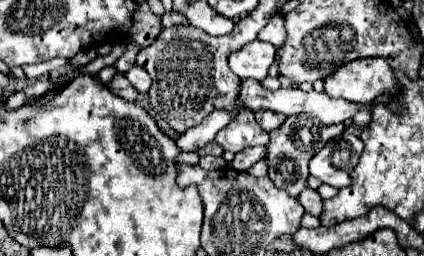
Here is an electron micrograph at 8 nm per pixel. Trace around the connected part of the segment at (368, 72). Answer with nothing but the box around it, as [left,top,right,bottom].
[324,58,398,104]

